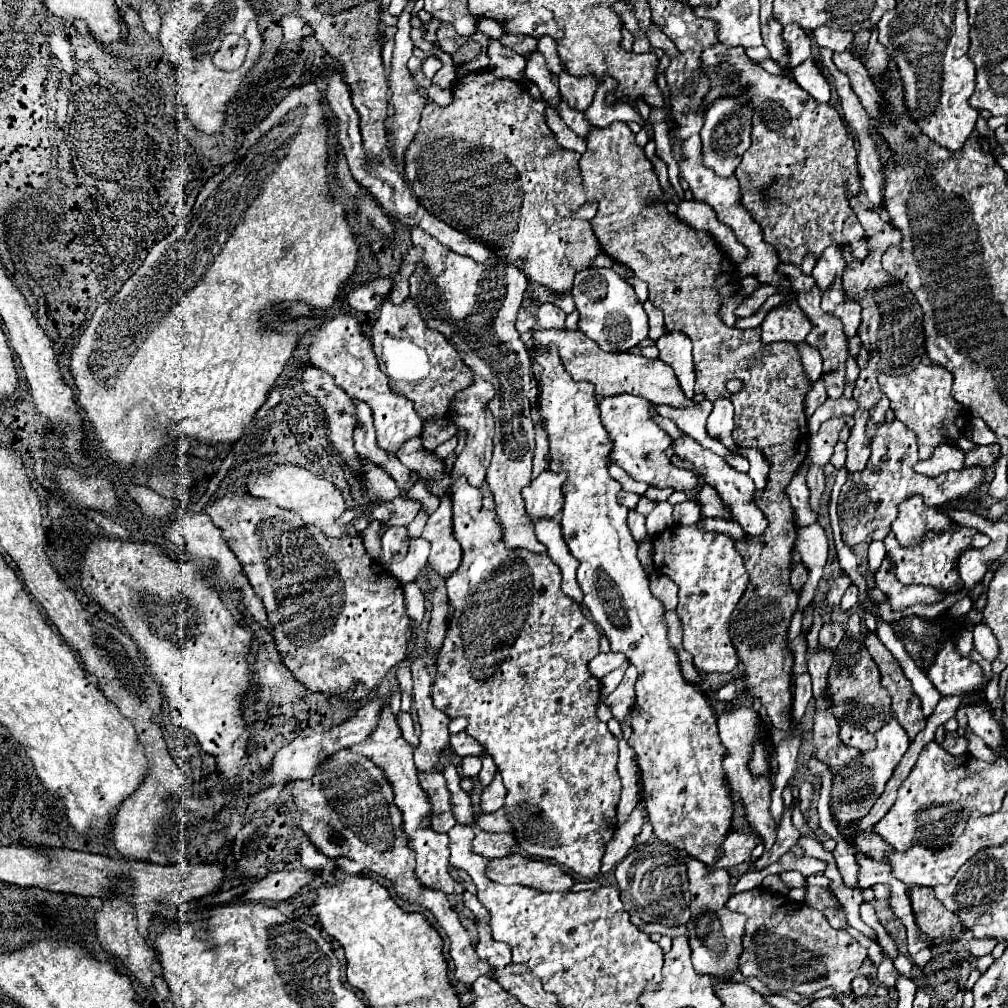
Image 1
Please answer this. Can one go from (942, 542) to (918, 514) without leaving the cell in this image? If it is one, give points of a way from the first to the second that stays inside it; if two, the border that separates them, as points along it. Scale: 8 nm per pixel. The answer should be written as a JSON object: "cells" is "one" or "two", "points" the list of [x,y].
{"cells":"two","points":[[891,531],[895,534],[896,540],[901,547],[915,548],[917,545],[922,544],[929,535],[954,532],[957,524]]}

